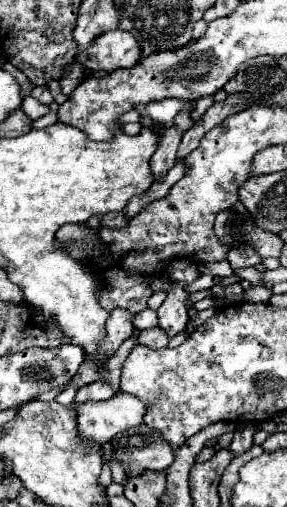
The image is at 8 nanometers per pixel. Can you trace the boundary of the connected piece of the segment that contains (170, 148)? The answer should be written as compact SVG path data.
M184 112L182 116L176 116L174 122L176 122L176 128L164 130L164 134L158 142L158 150L154 152L154 156L150 160L154 180L164 178L166 172L176 164L176 150L178 150L178 144L182 140L182 134L192 126L192 120L190 120L188 112Z

